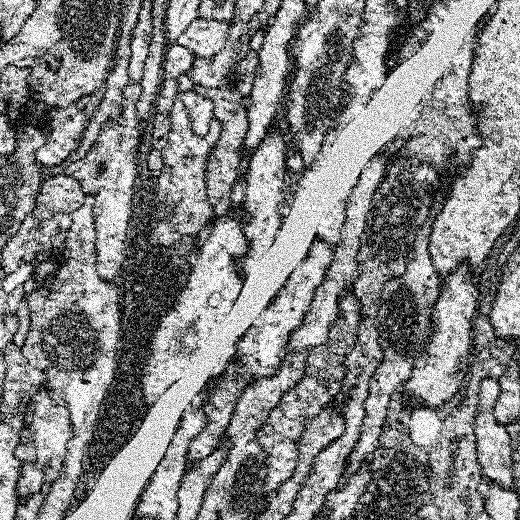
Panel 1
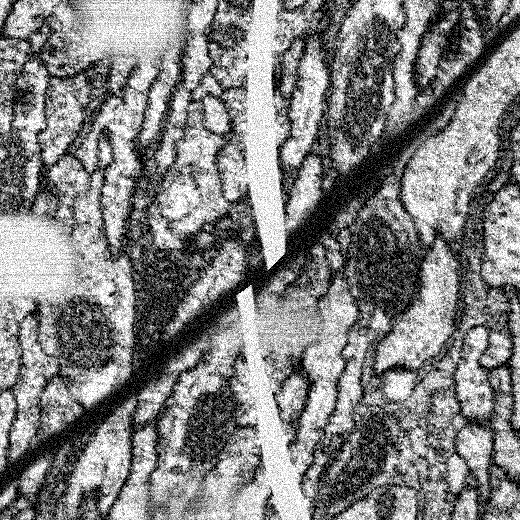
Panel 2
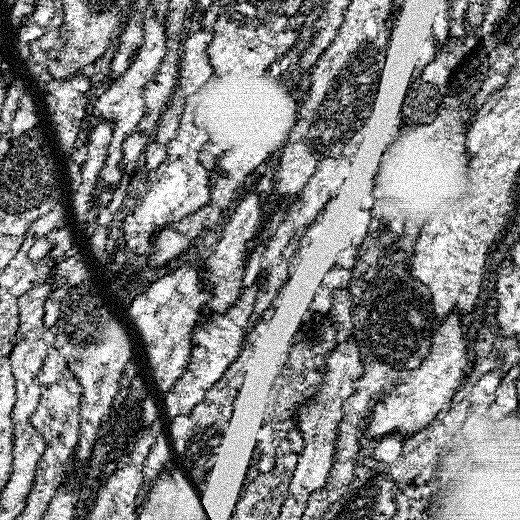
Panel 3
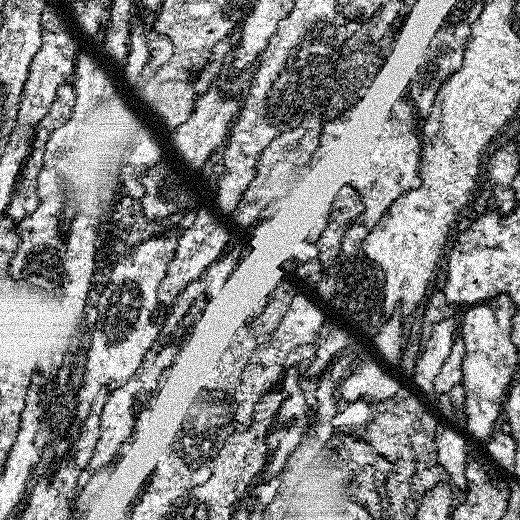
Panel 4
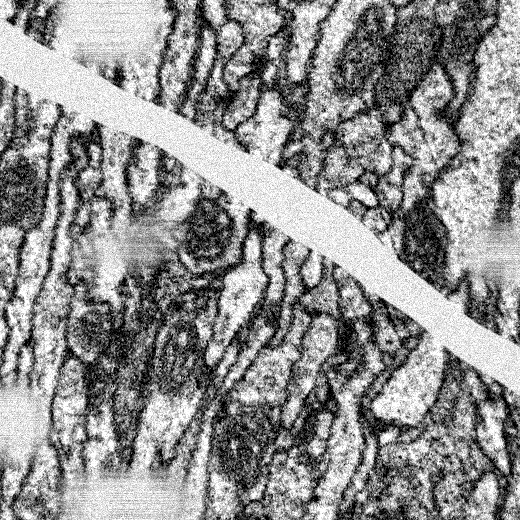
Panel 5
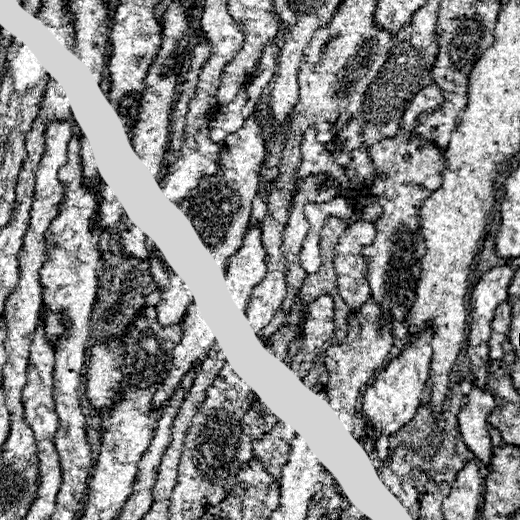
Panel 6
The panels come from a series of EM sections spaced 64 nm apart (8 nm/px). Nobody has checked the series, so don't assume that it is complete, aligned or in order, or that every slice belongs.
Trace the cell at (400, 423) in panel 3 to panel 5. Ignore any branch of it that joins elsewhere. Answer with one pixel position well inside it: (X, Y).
(411, 393)

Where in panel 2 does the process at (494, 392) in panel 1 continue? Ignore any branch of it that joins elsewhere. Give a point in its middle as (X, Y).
(474, 393)

